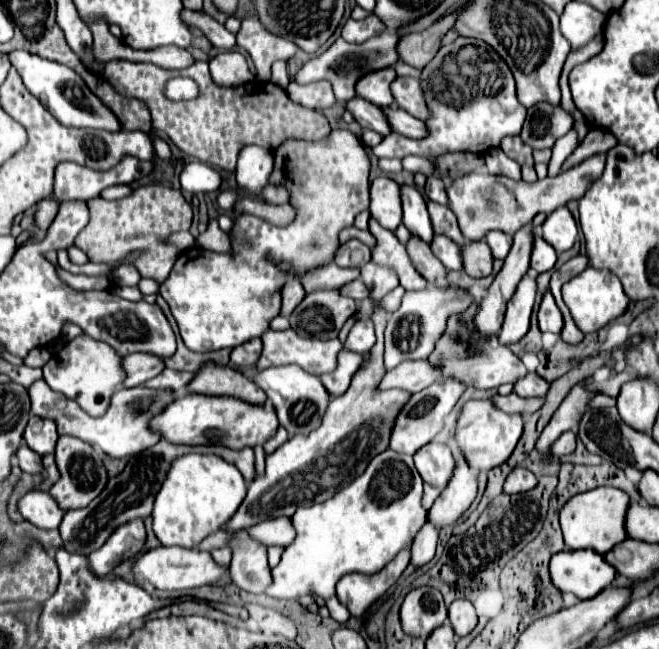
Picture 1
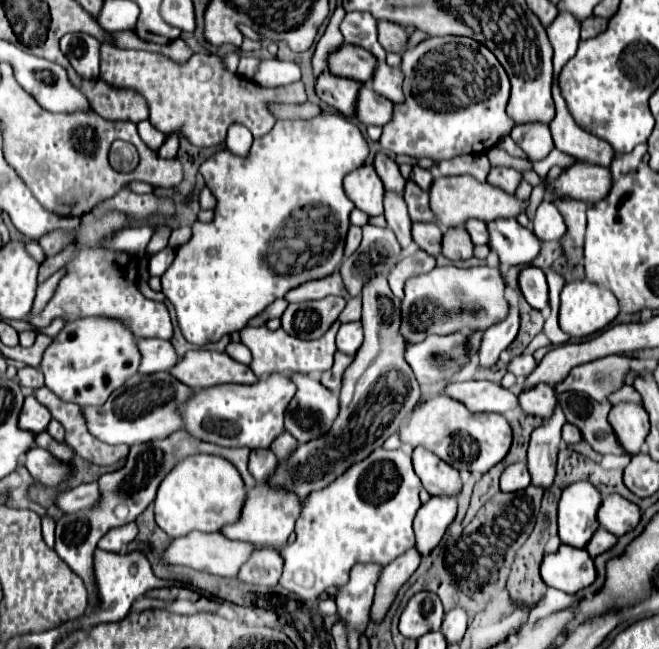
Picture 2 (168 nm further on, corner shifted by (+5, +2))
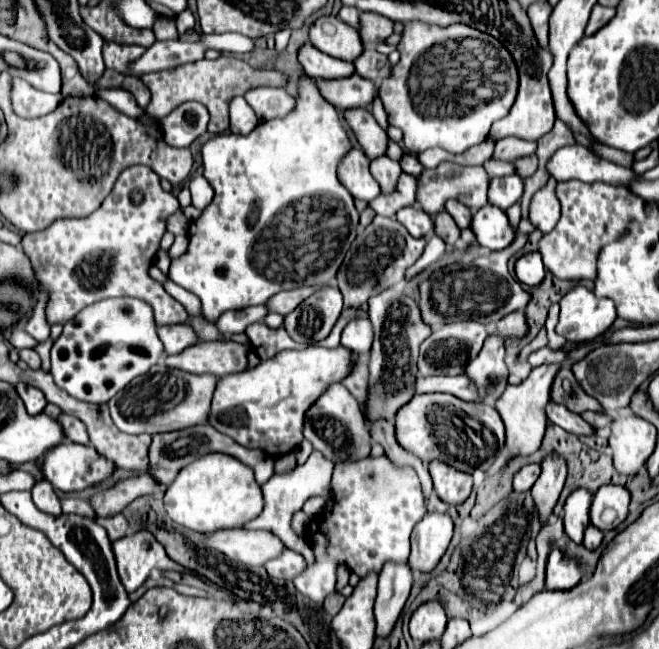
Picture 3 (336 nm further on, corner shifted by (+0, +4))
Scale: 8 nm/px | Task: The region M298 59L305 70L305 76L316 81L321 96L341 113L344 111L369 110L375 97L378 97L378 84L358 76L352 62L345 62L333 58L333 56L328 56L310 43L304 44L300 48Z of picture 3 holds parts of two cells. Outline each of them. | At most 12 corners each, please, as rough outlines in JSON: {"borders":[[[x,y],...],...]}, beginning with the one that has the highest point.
{"borders":[[[310,43],[298,59],[313,81],[349,79],[354,63],[328,56]],[[358,74],[317,80],[341,113],[369,110],[378,84]]]}

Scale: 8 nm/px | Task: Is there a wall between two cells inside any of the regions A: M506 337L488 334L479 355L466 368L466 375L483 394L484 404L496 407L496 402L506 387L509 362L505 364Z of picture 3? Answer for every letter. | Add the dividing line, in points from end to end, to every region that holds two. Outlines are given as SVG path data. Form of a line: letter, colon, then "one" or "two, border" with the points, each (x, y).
A: one

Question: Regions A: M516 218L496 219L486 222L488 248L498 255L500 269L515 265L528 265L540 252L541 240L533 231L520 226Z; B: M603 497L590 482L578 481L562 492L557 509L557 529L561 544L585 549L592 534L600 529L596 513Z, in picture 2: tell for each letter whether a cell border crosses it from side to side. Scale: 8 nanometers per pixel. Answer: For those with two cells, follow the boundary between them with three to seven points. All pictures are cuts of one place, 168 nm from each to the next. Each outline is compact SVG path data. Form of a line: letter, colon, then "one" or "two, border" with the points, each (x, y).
A: one
B: one

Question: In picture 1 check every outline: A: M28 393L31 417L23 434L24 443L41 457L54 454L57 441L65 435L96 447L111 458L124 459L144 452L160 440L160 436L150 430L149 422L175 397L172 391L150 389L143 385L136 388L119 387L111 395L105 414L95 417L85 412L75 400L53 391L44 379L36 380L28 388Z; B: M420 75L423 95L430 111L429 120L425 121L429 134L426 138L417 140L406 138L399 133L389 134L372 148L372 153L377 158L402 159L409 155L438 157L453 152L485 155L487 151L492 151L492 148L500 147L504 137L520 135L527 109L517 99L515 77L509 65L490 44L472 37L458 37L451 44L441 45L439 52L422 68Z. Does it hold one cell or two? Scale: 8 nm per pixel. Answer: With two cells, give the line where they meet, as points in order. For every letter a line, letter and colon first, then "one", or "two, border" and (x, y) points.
A: two, border (31, 416), (37, 415), (50, 419), (55, 425), (59, 437)
B: one

